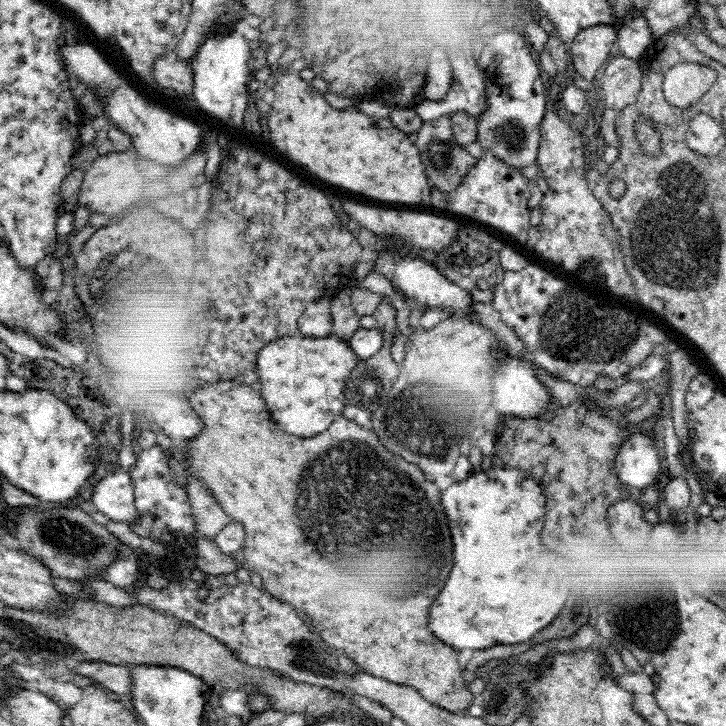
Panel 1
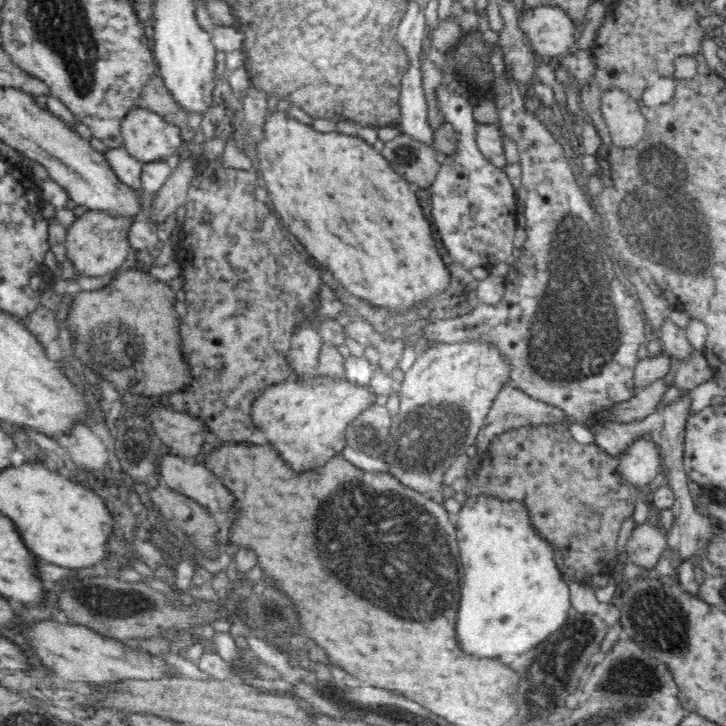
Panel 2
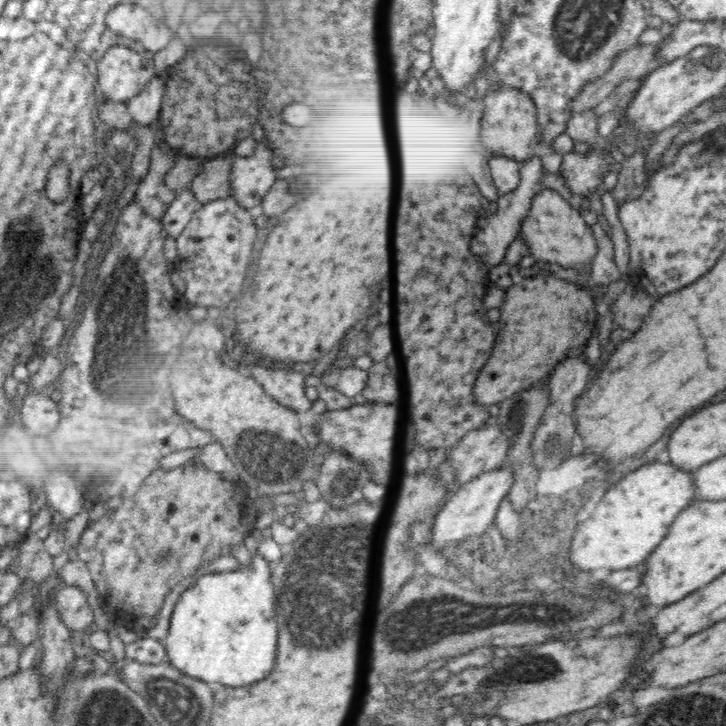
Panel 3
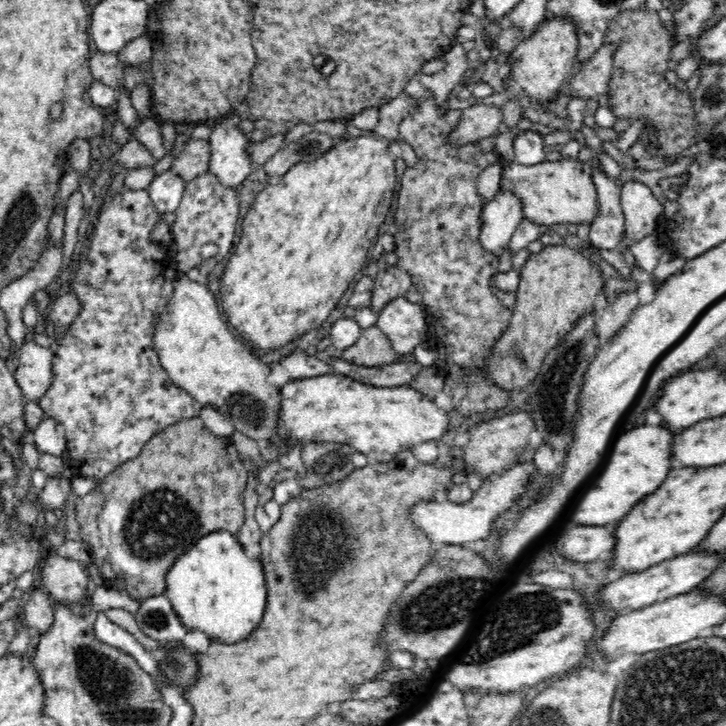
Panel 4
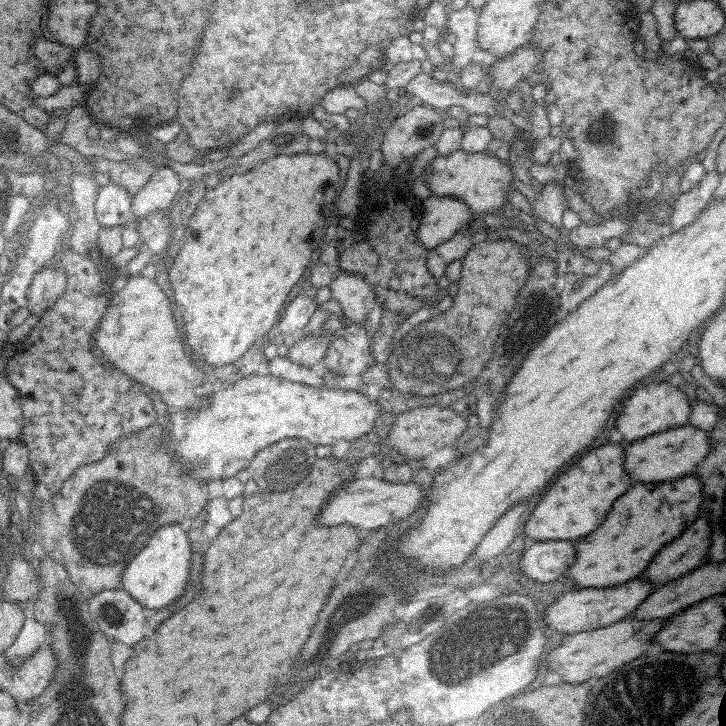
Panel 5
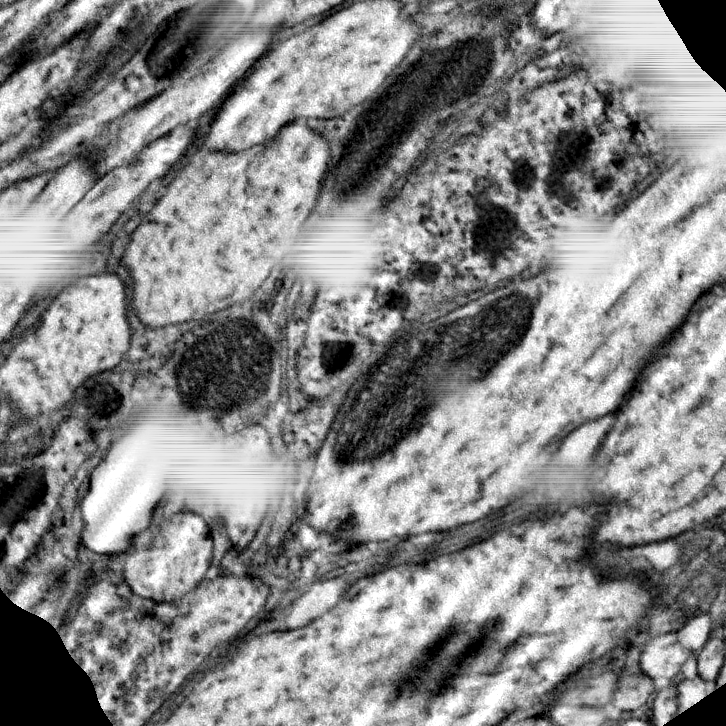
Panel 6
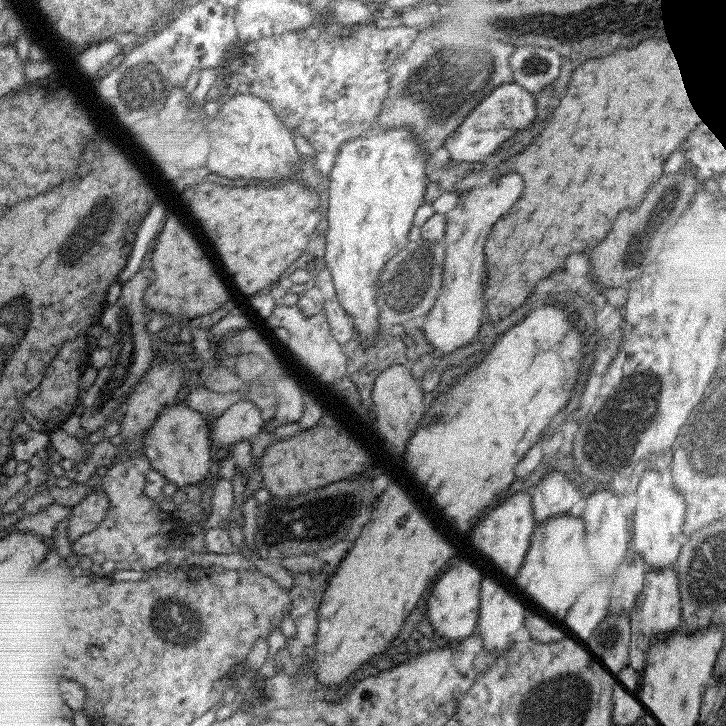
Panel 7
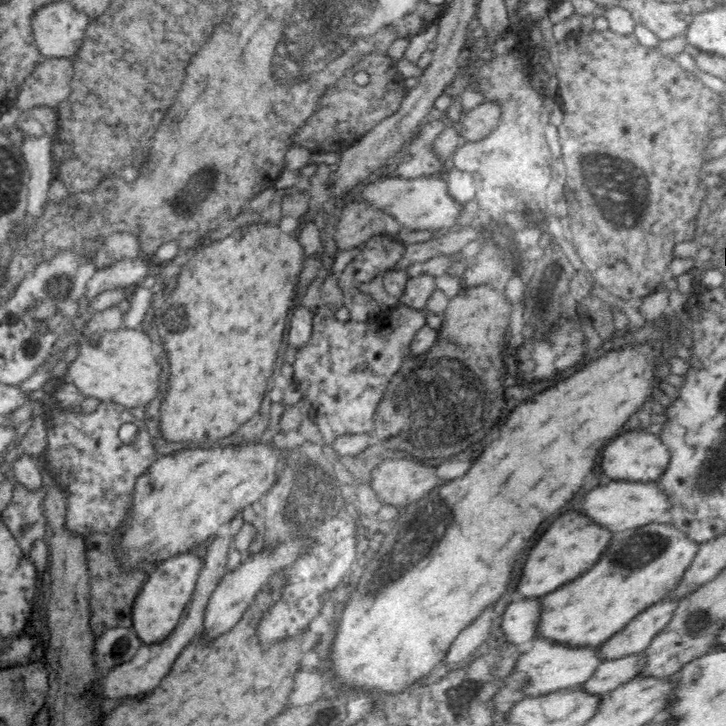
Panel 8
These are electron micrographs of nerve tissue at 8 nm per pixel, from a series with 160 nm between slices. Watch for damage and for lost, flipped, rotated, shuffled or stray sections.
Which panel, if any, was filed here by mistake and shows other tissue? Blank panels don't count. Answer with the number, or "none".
6

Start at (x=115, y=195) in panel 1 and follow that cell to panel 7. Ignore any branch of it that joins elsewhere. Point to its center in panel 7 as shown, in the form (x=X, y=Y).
(x=177, y=444)

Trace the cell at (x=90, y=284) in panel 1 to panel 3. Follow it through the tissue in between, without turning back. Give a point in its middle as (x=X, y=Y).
(x=544, y=320)

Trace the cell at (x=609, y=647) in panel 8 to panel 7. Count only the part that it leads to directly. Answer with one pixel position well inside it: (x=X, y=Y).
(x=592, y=606)

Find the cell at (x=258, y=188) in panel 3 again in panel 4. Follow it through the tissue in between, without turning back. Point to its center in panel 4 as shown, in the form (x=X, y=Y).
(x=230, y=163)

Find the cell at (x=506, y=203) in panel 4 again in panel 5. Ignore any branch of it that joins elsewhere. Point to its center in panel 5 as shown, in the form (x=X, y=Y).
(x=441, y=218)

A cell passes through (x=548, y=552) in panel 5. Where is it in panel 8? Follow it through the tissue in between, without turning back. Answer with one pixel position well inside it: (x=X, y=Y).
(x=519, y=624)

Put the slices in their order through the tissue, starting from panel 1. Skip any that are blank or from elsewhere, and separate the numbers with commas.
1, 2, 3, 4, 5, 7, 8

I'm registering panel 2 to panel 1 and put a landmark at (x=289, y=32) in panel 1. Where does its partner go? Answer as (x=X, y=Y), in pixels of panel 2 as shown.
(x=250, y=45)

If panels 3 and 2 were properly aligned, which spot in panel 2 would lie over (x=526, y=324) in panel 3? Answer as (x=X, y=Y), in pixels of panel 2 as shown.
(x=159, y=323)

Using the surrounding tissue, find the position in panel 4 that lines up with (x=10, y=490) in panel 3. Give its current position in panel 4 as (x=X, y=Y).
(x=15, y=449)

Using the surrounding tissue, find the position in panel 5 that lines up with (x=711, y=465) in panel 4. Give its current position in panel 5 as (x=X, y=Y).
(x=688, y=465)

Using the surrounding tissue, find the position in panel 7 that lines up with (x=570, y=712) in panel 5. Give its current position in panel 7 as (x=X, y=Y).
(x=699, y=519)

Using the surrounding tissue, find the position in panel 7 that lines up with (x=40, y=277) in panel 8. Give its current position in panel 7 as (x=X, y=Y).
(x=133, y=67)

